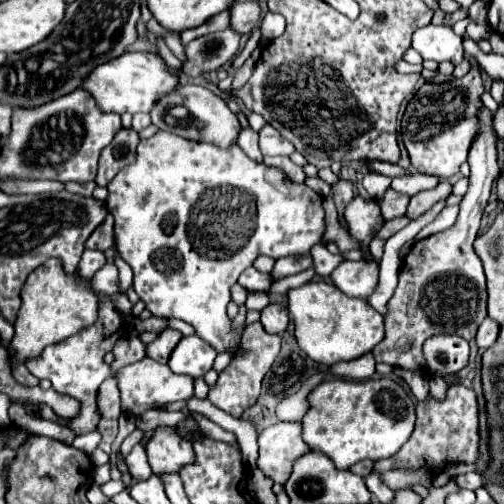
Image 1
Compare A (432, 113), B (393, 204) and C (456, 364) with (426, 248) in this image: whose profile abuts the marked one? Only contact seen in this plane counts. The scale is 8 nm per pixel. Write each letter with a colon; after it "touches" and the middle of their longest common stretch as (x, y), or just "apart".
A: touches (477, 133)
B: apart
C: touches (435, 335)

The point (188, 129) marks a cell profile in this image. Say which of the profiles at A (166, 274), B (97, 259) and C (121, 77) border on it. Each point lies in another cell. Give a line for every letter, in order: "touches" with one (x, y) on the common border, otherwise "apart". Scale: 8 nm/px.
A: touches (197, 139)
B: apart
C: touches (162, 95)

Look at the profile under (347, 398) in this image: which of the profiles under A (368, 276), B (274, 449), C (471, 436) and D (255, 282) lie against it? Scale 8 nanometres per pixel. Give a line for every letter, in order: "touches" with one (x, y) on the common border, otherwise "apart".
A: apart
B: touches (302, 437)
C: touches (409, 437)
D: apart

